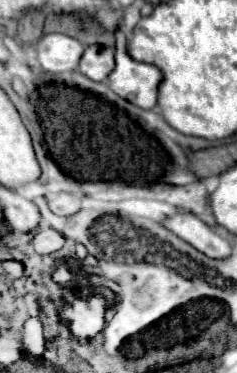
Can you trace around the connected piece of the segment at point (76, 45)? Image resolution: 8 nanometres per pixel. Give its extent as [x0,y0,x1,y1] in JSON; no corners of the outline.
[37,33,85,73]

